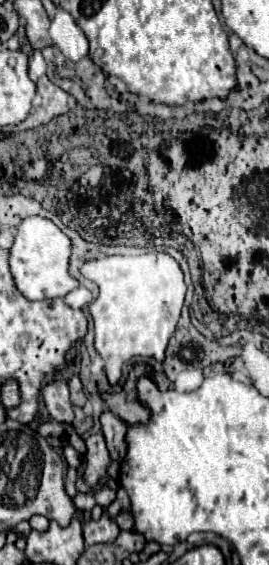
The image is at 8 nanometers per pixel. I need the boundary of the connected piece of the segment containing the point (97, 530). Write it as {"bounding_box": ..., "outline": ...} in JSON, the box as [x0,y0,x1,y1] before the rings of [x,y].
{"bounding_box":[84,513,120,545],"outline":[[[104,513],[98,521],[86,521],[84,523],[84,541],[86,545],[96,545],[96,543],[112,543],[116,541],[120,527],[108,513]]]}

